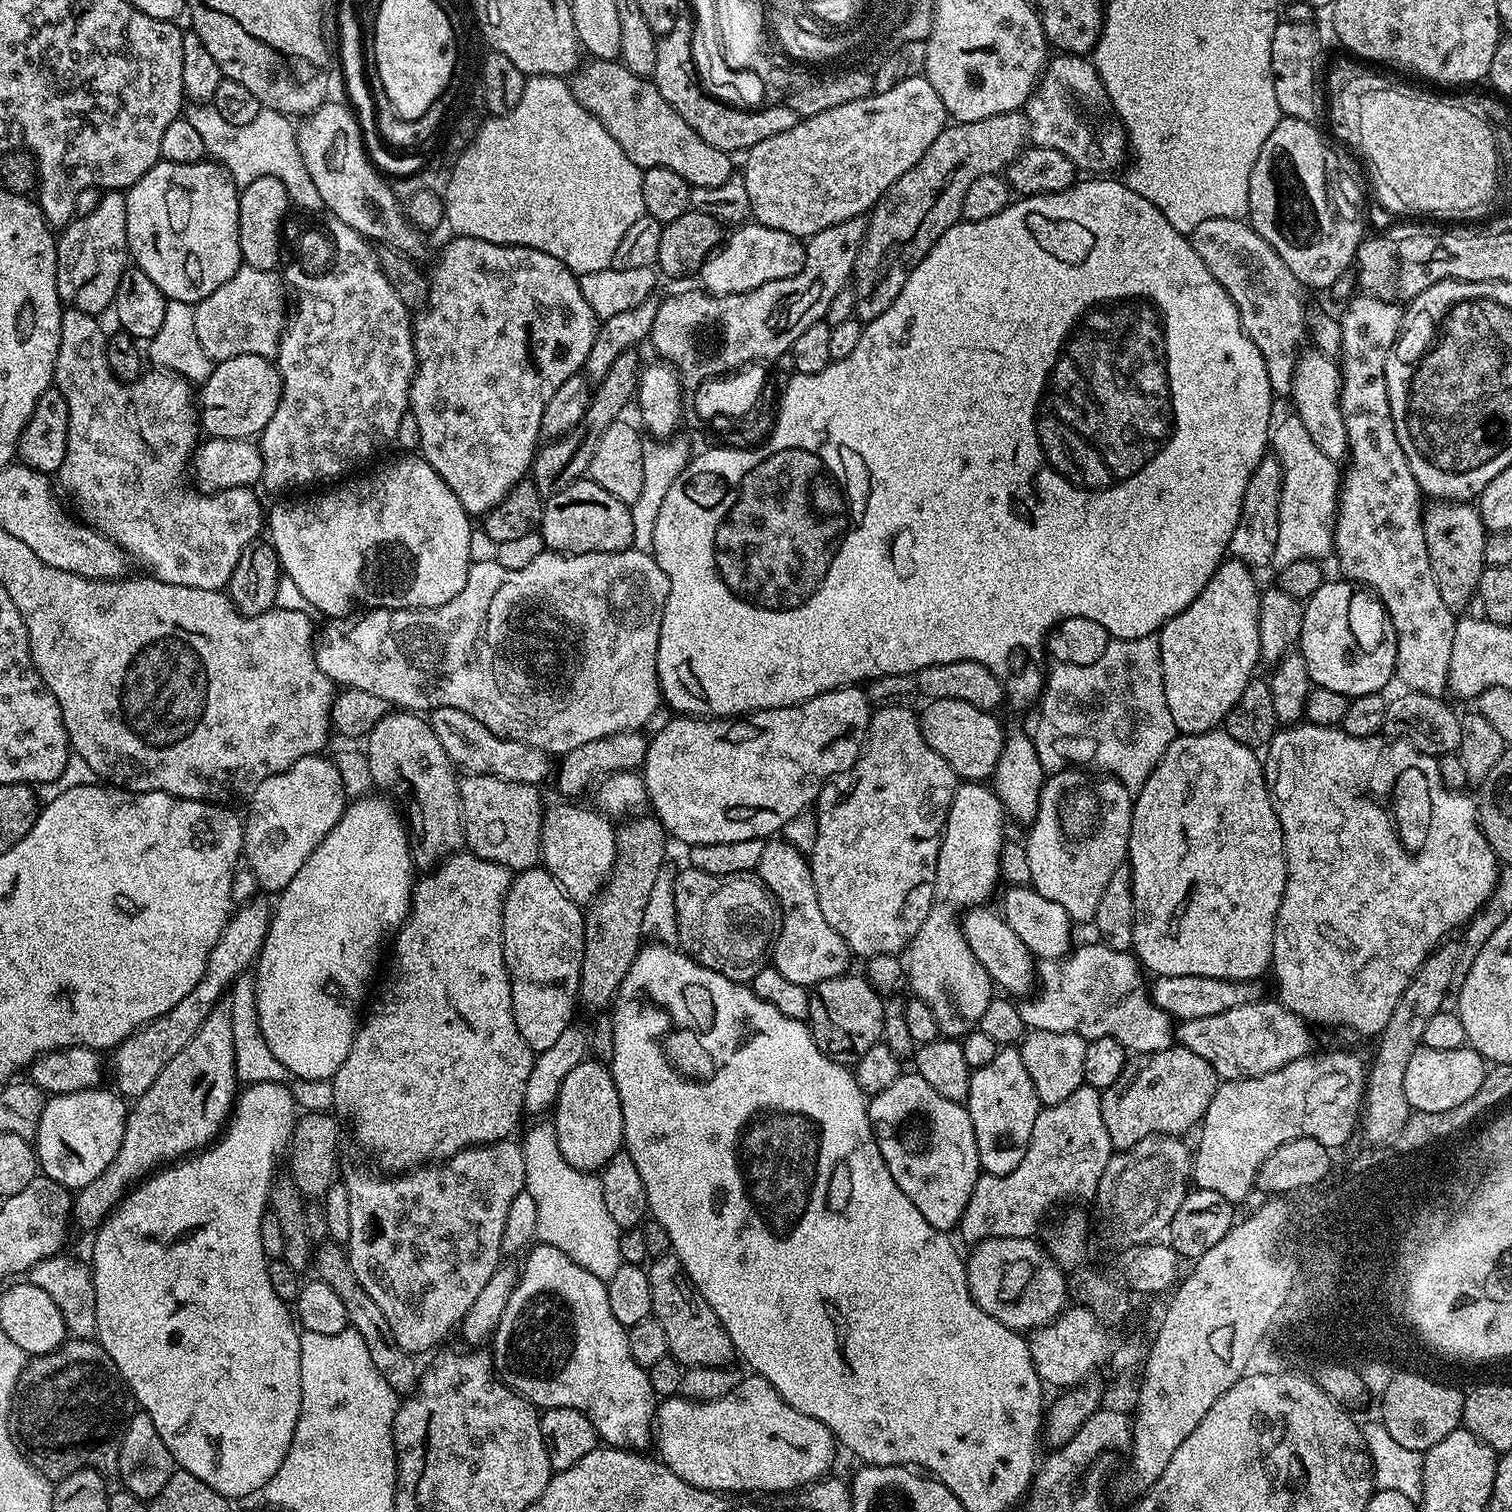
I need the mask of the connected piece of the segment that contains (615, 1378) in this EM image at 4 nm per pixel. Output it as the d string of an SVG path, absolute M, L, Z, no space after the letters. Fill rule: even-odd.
M537 1243L524 1258L514 1294L510 1294L510 1302L506 1302L506 1310L502 1310L502 1318L490 1337L490 1355L496 1375L537 1409L573 1408L586 1414L605 1445L629 1450L647 1449L647 1444L649 1447L654 1440L658 1404L647 1371L640 1368L630 1354L624 1325L610 1314L607 1283L594 1278L590 1270L582 1270L582 1266L562 1254L562 1250L549 1244Z

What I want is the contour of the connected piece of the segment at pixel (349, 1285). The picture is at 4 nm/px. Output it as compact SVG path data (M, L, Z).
M335 1242L317 1243L314 1248L314 1272L319 1279L326 1282L326 1286L330 1286L330 1290L334 1290L334 1294L338 1294L338 1298L342 1298L342 1306L346 1306L348 1323L365 1339L366 1350L370 1350L370 1359L373 1360L374 1366L378 1366L378 1374L382 1374L382 1378L386 1378L386 1382L390 1382L390 1386L398 1394L415 1392L418 1383L418 1367L416 1368L415 1362L412 1361L415 1360L413 1353L402 1350L402 1346L398 1346L398 1341L394 1339L394 1330L390 1330L390 1322L386 1322L386 1314L382 1314L378 1302L374 1302L374 1298L370 1298L370 1294L366 1294L366 1290L362 1290L362 1282L358 1282L358 1274L354 1274L354 1270L350 1266L347 1251Z

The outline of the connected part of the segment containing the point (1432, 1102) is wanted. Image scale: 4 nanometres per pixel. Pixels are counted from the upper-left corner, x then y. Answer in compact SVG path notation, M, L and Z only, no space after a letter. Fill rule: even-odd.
M1421 1046L1414 1050L1406 1065L1405 1090L1409 1106L1415 1111L1453 1110L1477 1093L1485 1071L1484 1057L1470 1046L1458 1050L1430 1050Z

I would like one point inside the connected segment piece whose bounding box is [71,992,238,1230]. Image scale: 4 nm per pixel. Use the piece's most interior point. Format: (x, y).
(186, 1108)

